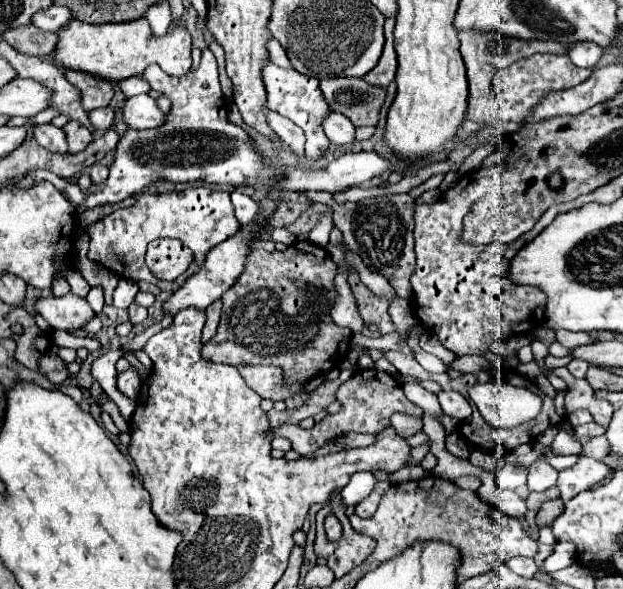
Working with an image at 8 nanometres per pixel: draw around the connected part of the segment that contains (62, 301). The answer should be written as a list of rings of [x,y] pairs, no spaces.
[[[68,293],[64,297],[44,297],[36,301],[36,311],[52,325],[52,329],[82,329],[96,313],[84,297]]]

